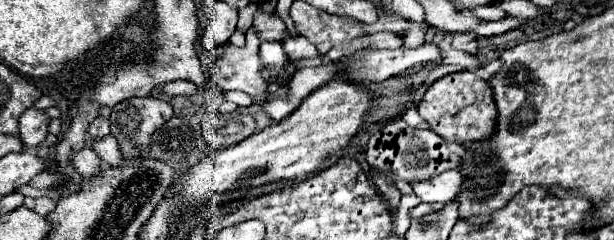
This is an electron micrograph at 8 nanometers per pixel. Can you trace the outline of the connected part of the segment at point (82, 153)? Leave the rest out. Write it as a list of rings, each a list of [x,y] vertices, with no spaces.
[[[92,138],[84,142],[84,148],[72,156],[72,166],[82,178],[96,176],[100,172],[100,158],[92,148]]]

